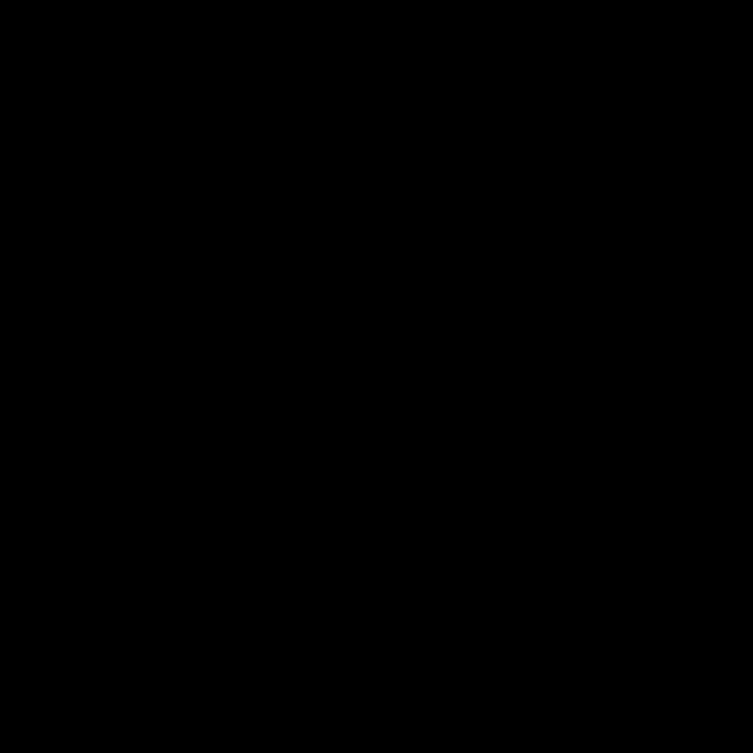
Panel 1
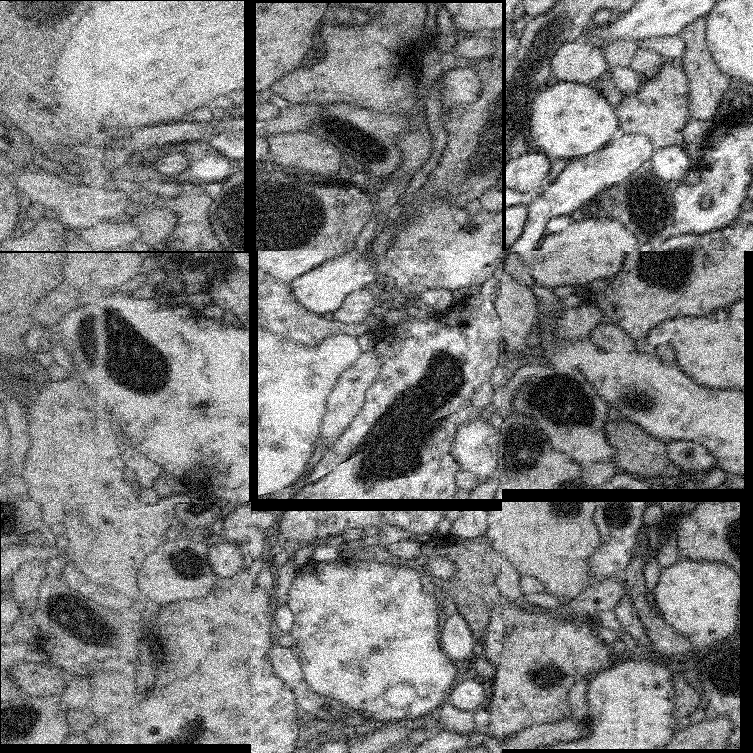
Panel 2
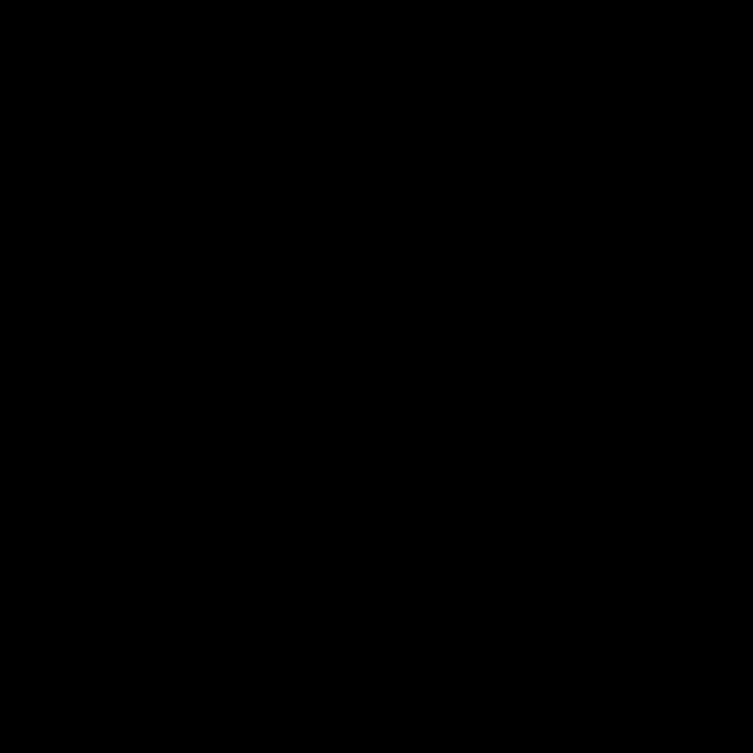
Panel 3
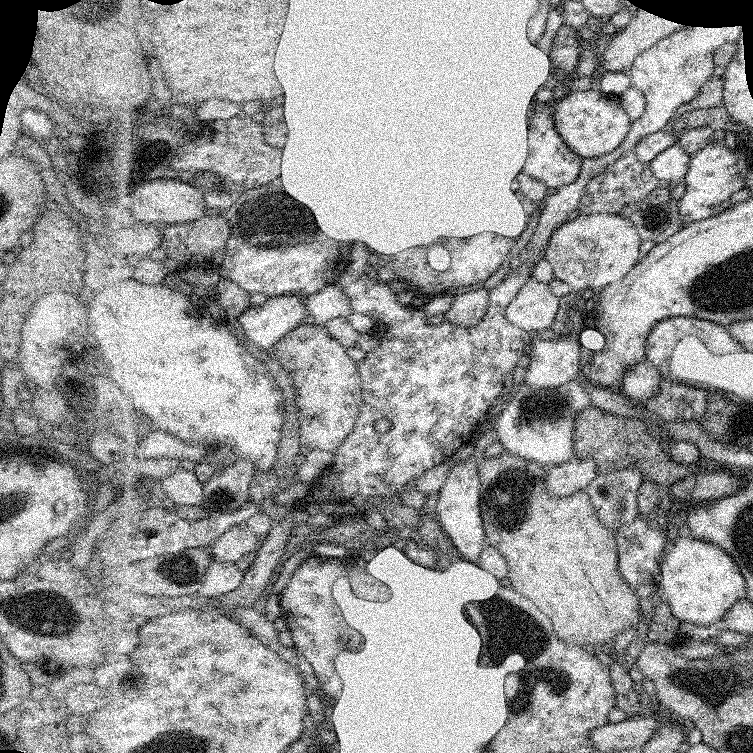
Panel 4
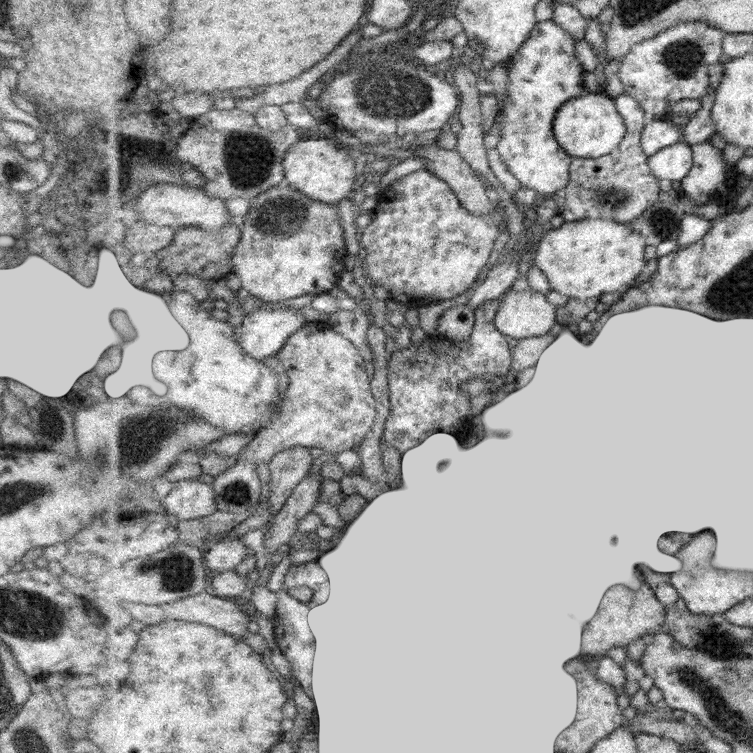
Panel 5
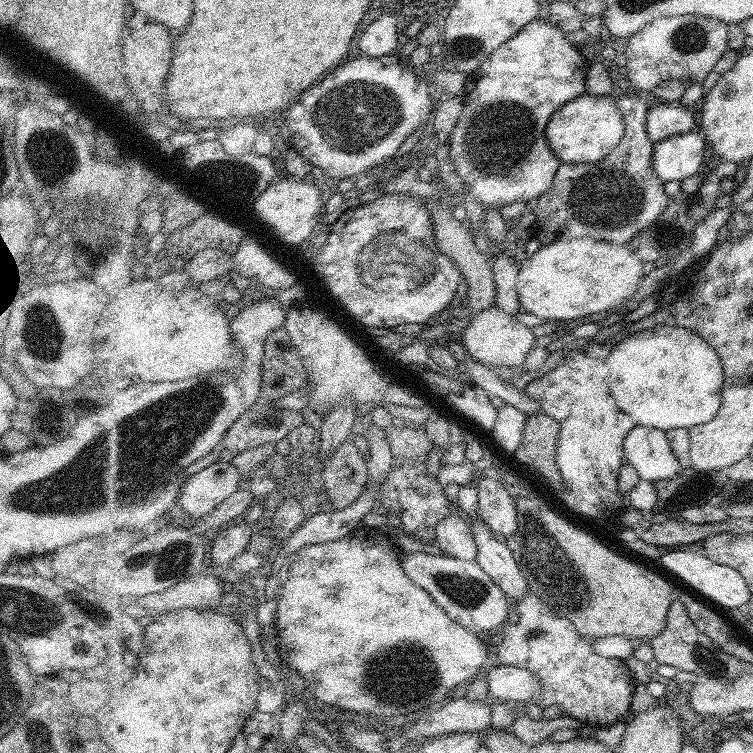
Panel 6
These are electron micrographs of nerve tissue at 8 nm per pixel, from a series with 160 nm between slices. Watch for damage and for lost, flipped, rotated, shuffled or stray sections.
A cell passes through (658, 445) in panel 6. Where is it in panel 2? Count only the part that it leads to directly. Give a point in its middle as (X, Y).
(611, 337)

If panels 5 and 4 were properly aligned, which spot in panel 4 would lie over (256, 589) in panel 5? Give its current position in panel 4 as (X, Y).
(262, 584)

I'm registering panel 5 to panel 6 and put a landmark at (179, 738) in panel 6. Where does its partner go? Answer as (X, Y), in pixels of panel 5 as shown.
(183, 752)

